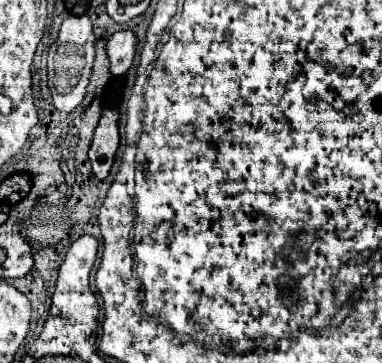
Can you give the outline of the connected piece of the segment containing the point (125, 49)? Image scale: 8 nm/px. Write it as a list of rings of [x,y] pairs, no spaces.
[[[130,30],[116,32],[108,38],[106,54],[110,60],[110,74],[112,76],[122,76],[132,66],[134,50],[136,50],[136,36]]]

